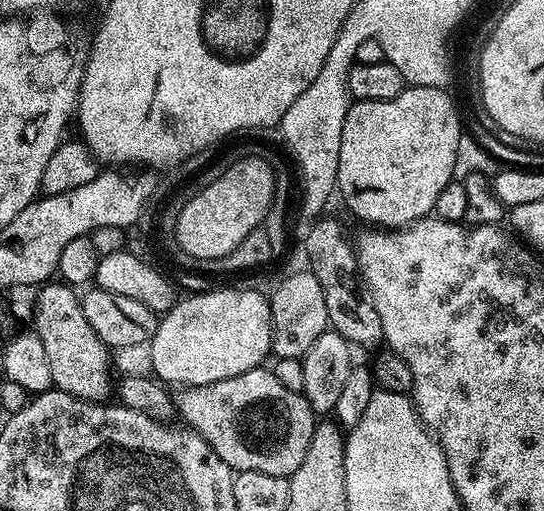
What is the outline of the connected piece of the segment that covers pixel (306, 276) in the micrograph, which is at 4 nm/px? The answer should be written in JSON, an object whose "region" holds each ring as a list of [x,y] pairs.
{"region":[[[311,269],[296,271],[288,275],[270,294],[270,306],[272,309],[272,350],[271,354],[276,359],[298,359],[303,360],[304,355],[322,337],[324,331],[329,330],[328,314],[326,313],[326,293],[322,285],[318,285],[318,277],[314,277]]]}

